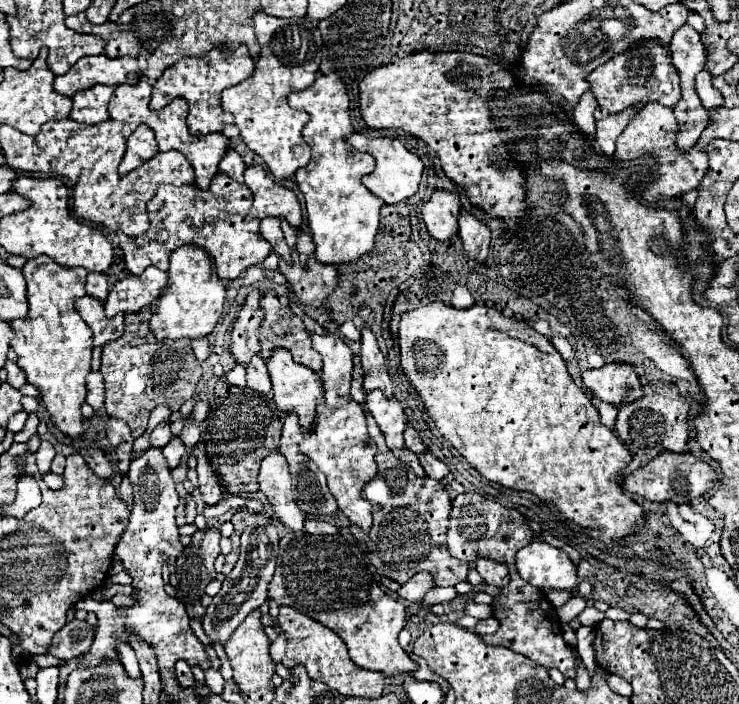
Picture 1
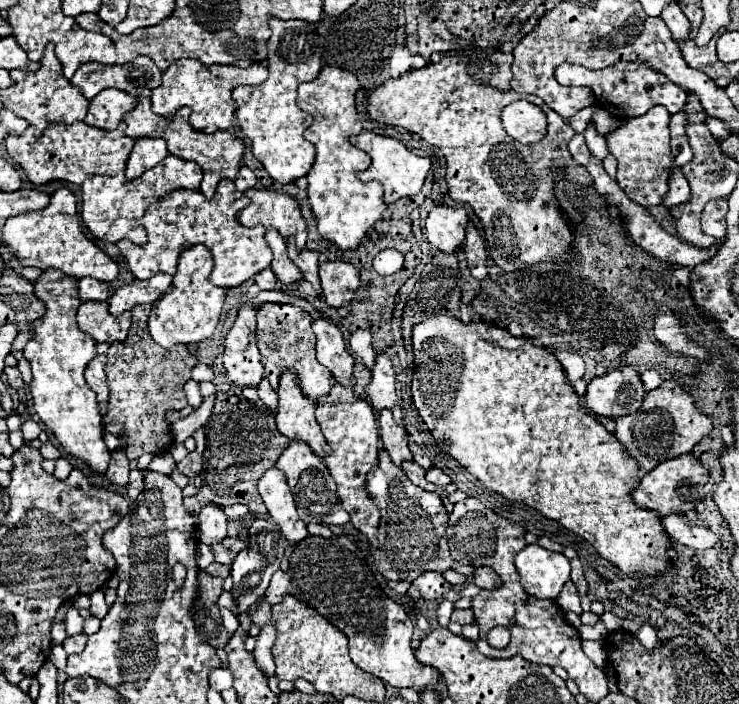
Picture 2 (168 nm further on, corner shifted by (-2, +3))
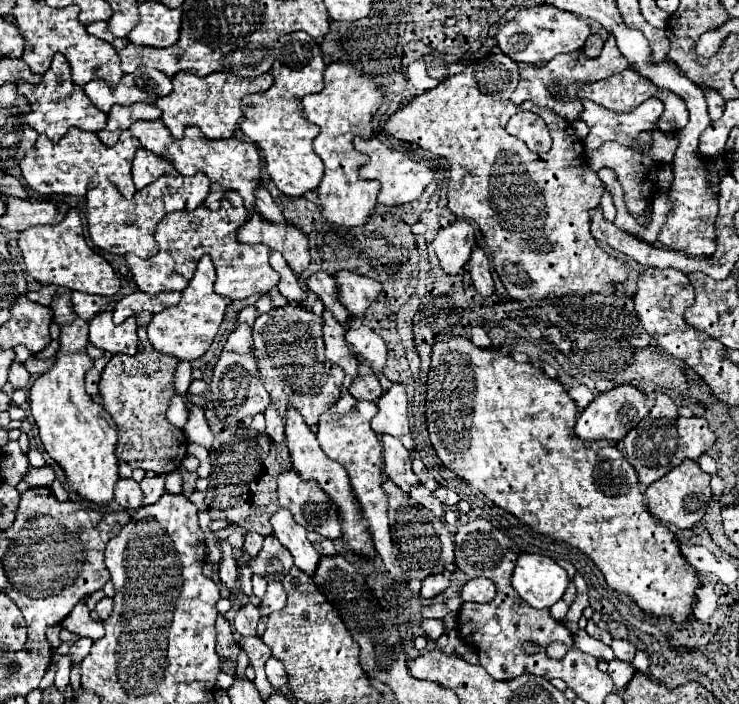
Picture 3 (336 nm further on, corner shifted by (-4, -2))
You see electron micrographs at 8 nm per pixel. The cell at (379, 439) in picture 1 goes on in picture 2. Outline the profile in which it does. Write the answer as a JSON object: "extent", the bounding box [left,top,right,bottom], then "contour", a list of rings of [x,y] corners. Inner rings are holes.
{"extent":[366,459,454,581],"contour":[[[380,459],[378,467],[366,477],[366,491],[380,509],[380,527],[378,527],[378,547],[372,549],[378,571],[392,581],[414,581],[424,571],[444,573],[452,569],[454,559],[446,543],[446,525],[448,513],[442,505],[438,493],[424,491],[416,487],[406,475],[404,469],[386,463]]]}

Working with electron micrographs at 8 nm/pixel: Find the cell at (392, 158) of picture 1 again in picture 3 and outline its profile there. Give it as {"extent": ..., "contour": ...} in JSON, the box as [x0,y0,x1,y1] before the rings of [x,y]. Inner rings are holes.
{"extent":[354,136,434,206],"contour":[[[360,136],[354,138],[354,144],[360,152],[368,154],[368,162],[360,166],[360,176],[368,178],[368,180],[378,180],[380,182],[380,192],[378,192],[378,202],[384,206],[396,206],[396,204],[406,204],[416,200],[424,188],[432,182],[434,170],[428,168],[424,162],[414,162],[410,160],[404,152],[398,150],[390,150],[386,148],[378,138],[370,138],[364,140]]]}

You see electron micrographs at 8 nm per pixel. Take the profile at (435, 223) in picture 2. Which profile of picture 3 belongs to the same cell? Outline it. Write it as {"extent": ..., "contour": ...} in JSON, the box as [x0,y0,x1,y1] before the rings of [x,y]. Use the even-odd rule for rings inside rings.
{"extent":[432,222,476,276],"contour":[[[454,222],[436,234],[432,246],[436,250],[442,270],[450,276],[456,276],[470,260],[472,248],[476,248],[474,230],[468,222]]]}

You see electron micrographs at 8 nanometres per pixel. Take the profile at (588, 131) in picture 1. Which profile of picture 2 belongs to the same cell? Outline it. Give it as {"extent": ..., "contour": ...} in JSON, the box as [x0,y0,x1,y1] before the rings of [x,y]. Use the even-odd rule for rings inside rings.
{"extent":[584,123,608,161],"contour":[[[588,123],[586,131],[584,131],[584,137],[586,137],[586,145],[588,145],[588,149],[592,151],[592,155],[602,161],[602,159],[608,155],[606,137],[604,137],[604,135],[598,135],[598,131],[594,131],[594,125],[592,125],[592,123]]]}

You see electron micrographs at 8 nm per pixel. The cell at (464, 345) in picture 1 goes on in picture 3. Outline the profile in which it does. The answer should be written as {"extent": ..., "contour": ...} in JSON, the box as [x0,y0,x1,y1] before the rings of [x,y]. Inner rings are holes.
{"extent":[426,336,700,628],"contour":[[[456,336],[452,340],[448,340],[448,342],[436,342],[434,348],[432,348],[432,368],[430,368],[430,376],[428,376],[428,394],[426,394],[426,418],[428,418],[430,440],[432,440],[432,446],[434,446],[436,454],[440,456],[442,464],[446,468],[450,468],[458,478],[462,478],[468,484],[472,484],[474,488],[478,488],[488,500],[492,500],[496,506],[500,506],[502,510],[506,510],[512,516],[516,516],[522,524],[538,530],[540,534],[552,536],[554,540],[568,542],[574,548],[578,548],[580,552],[584,552],[600,568],[600,572],[606,578],[606,584],[612,590],[630,596],[644,614],[654,616],[654,618],[666,618],[666,616],[670,616],[678,624],[678,628],[682,628],[682,624],[692,616],[692,610],[694,610],[694,604],[696,604],[696,590],[700,588],[698,572],[682,556],[680,542],[676,540],[676,536],[666,526],[662,526],[660,520],[656,520],[648,512],[648,508],[644,504],[644,496],[640,492],[640,482],[636,478],[634,468],[628,464],[628,460],[614,446],[610,446],[606,440],[584,442],[584,440],[580,440],[580,438],[574,436],[576,404],[568,396],[568,392],[564,390],[564,386],[558,380],[546,378],[540,368],[534,368],[528,362],[516,364],[510,356],[502,354],[496,348],[482,350],[482,348],[474,346],[468,338]]]}

